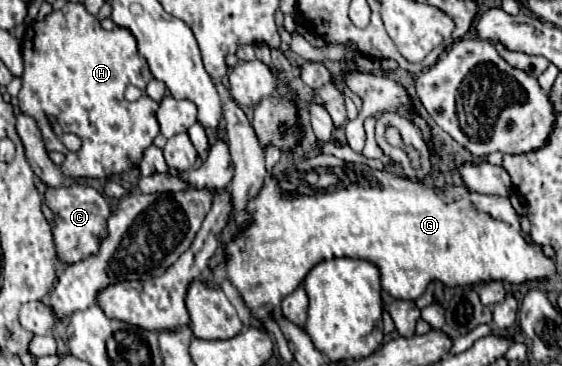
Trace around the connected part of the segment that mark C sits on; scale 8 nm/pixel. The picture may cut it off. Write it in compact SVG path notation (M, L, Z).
M74 185L62 189L48 189L46 203L54 211L54 219L56 219L56 229L52 231L54 241L64 241L62 245L66 245L62 249L58 247L56 251L56 255L64 263L80 261L82 257L88 257L90 253L94 253L94 249L98 249L102 237L106 235L106 217L110 215L110 203L104 195L100 195L92 187Z

